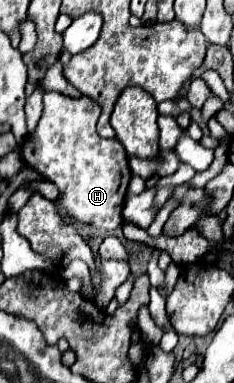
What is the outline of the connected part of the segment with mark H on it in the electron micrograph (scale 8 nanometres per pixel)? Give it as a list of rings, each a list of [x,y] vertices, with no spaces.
[[[45,93],[43,95],[43,115],[31,135],[25,137],[25,143],[21,145],[21,159],[27,163],[27,167],[35,169],[45,179],[51,179],[57,189],[59,197],[57,201],[67,211],[71,219],[83,225],[91,225],[101,231],[115,231],[123,223],[123,201],[127,193],[127,185],[131,179],[129,159],[123,151],[123,145],[117,139],[103,139],[95,131],[95,123],[99,119],[101,111],[99,105],[85,95],[79,99],[67,97],[63,93]]]

